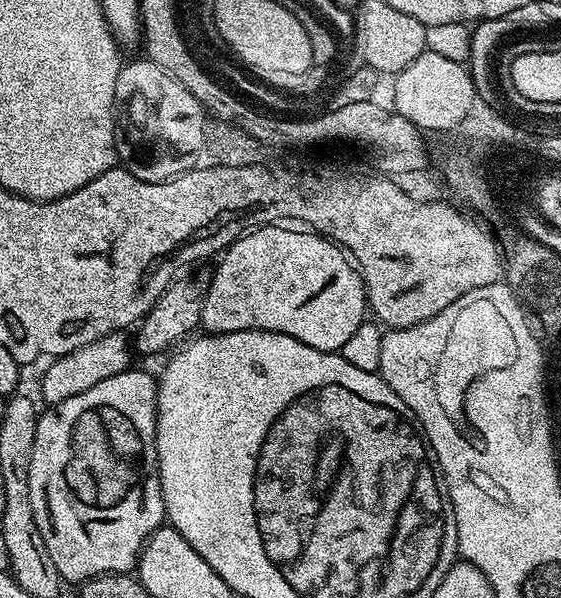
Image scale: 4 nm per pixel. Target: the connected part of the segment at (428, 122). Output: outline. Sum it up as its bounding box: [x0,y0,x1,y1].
[392,49,479,133]

